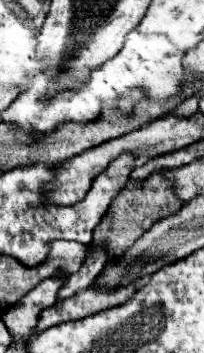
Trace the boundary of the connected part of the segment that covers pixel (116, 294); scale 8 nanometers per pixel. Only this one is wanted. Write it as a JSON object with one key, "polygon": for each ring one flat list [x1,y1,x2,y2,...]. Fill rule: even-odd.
{"polygon":[[134,280,132,284,116,288,111,292,110,290,106,292,104,288,88,288,76,296,58,300,52,308,46,308,42,312,36,332,42,332,42,330,56,326,60,322,88,318,100,310,108,310,108,308,114,308,118,304,124,304,126,300,130,300,136,294,138,288,140,288,140,280]]}

